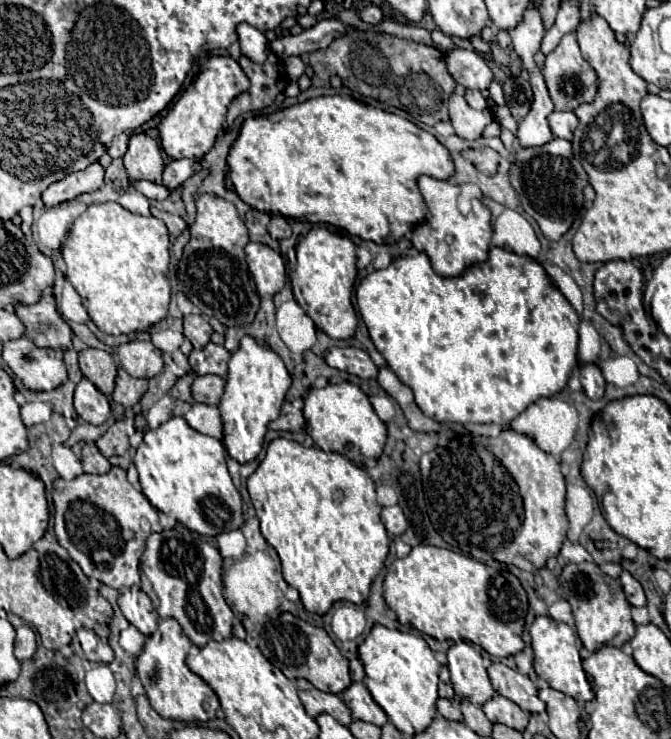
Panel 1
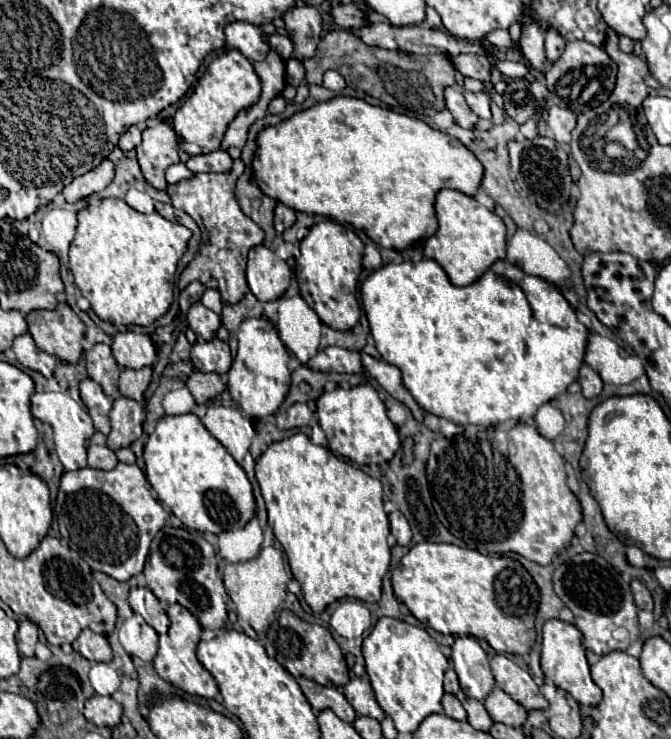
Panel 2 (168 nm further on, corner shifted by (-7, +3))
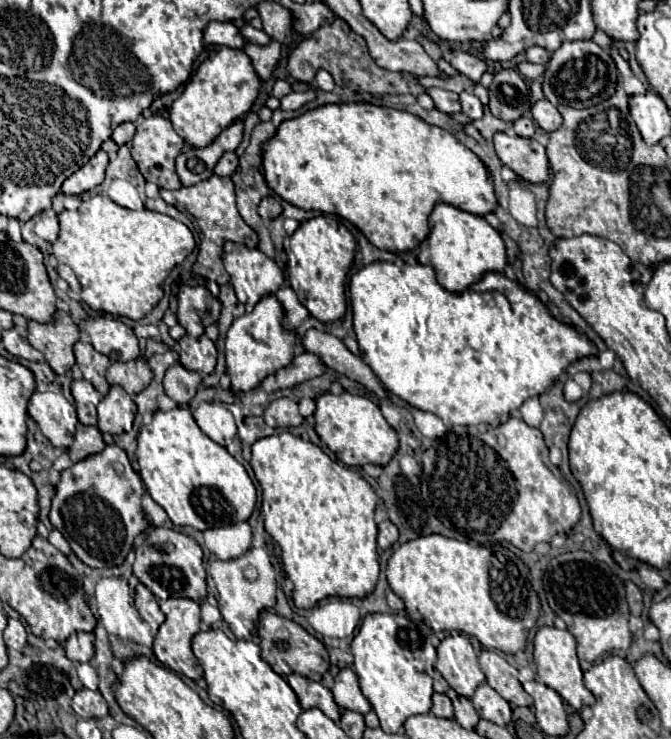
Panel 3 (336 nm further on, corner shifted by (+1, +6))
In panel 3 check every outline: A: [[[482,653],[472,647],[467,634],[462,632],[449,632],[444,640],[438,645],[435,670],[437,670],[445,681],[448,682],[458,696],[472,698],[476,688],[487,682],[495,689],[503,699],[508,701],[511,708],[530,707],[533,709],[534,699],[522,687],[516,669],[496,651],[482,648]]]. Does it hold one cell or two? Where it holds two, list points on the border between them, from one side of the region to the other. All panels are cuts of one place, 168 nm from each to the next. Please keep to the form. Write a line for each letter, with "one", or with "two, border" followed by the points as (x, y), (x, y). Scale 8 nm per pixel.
A: two, border (478, 651), (478, 664), (485, 681)

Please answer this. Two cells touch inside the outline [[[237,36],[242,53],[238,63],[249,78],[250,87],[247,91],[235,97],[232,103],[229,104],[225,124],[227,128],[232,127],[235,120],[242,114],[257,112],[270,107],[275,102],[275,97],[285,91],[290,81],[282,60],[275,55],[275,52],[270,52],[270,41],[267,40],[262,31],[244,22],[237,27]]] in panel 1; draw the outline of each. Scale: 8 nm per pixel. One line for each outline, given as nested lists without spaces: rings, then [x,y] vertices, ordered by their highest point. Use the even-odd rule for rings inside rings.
[[[244,22],[237,27],[237,36],[243,55],[246,55],[254,63],[265,62],[270,53],[270,41],[262,31]]]
[[[275,52],[268,53],[267,59],[261,64],[254,63],[241,54],[238,63],[249,78],[250,87],[229,104],[225,124],[227,128],[232,127],[242,114],[270,107],[275,102],[275,97],[285,91],[290,81],[282,60]]]

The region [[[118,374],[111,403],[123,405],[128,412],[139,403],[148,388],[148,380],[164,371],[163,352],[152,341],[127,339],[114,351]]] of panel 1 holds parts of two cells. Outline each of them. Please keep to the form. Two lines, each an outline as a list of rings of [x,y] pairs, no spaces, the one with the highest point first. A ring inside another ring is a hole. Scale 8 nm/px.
[[[127,339],[114,351],[117,365],[131,377],[151,380],[164,371],[163,352],[152,341]]]
[[[118,367],[116,385],[110,397],[111,403],[119,403],[131,412],[132,407],[145,395],[147,388],[148,380],[131,377],[125,369]]]

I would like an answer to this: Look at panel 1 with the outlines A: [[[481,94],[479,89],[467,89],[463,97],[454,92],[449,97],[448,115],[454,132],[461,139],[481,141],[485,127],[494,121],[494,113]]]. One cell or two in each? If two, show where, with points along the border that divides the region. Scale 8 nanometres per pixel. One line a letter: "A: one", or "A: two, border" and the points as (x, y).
A: two, border (464, 95), (464, 99), (474, 108), (485, 108), (487, 105)

